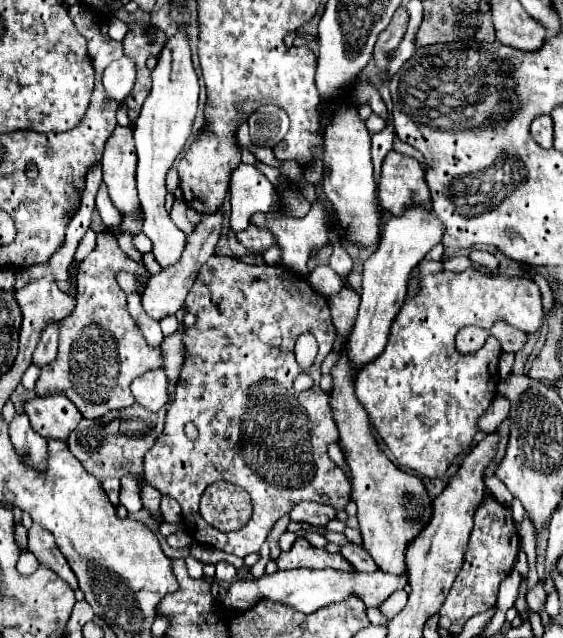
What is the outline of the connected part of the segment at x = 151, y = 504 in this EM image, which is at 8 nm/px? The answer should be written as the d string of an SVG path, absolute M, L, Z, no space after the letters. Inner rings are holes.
M143 482L143 488L141 488L143 508L147 508L147 510L151 510L151 512L157 514L157 512L159 512L159 500L161 500L161 492Z

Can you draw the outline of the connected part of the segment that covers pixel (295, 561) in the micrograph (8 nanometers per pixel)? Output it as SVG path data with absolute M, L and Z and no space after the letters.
M297 538L289 552L281 552L276 560L280 570L295 568L353 570L339 552L329 554L323 548L313 548L305 538Z

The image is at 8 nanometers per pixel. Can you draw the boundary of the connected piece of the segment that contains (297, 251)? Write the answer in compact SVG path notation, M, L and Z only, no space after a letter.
M317 200L309 214L301 220L297 218L289 218L279 210L267 212L267 214L253 214L251 216L251 224L263 230L269 230L275 236L275 246L281 248L281 264L289 270L293 270L295 274L301 274L303 278L309 274L307 270L307 260L309 260L309 252L311 248L323 248L329 244L327 240L327 222L329 222L329 214L325 210L325 204L321 200Z

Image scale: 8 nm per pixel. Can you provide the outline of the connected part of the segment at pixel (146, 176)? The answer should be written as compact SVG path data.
M185 30L169 38L163 52L159 54L157 66L153 70L153 88L141 108L141 114L135 122L135 146L137 146L137 192L141 208L145 212L143 232L153 242L153 254L157 262L165 268L177 262L185 248L185 234L171 222L169 212L165 210L165 174L173 166L175 158L181 154L187 138L193 130L193 120L197 112L199 82L191 64L191 52L187 44Z

